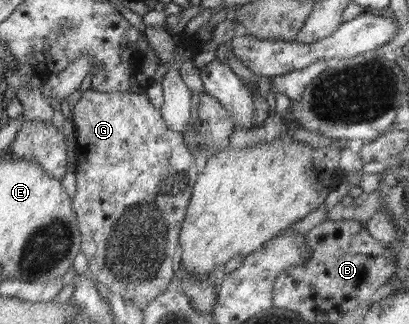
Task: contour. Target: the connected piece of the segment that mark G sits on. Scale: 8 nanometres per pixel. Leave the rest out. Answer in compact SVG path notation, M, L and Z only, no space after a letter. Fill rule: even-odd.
M88 89L82 94L81 99L72 108L72 119L75 130L77 149L75 150L75 175L76 175L76 195L74 196L75 214L78 216L78 225L81 230L81 248L88 265L90 276L98 282L108 292L120 294L123 300L131 300L138 308L143 308L161 294L167 294L167 288L174 278L174 254L178 248L179 234L185 220L184 214L188 200L195 189L194 182L198 176L198 166L194 162L194 156L190 153L190 148L184 144L184 134L180 131L171 130L167 120L162 116L150 116L154 114L154 108L150 106L150 98L145 93L140 92L107 92Z

